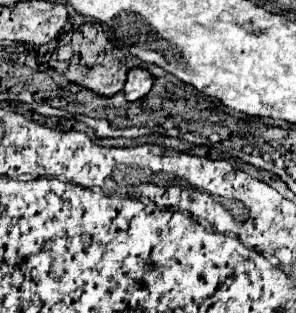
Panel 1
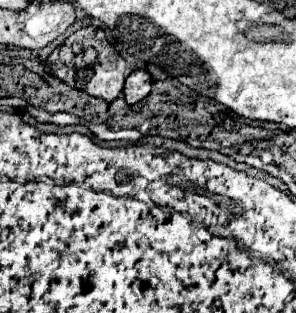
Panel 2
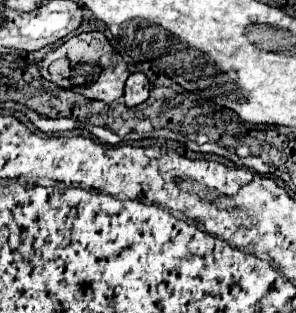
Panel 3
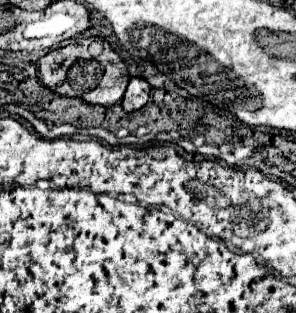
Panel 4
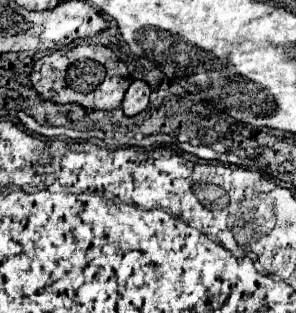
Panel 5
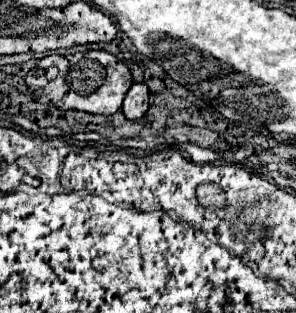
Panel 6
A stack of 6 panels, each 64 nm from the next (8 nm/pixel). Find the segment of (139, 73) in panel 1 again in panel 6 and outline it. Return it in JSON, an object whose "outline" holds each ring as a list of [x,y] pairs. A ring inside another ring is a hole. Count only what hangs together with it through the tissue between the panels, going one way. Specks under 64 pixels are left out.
{"outline":[[[134,82],[132,88],[128,90],[124,104],[122,104],[122,112],[128,120],[136,120],[142,118],[148,110],[148,98],[150,98],[150,90],[144,82]]]}

